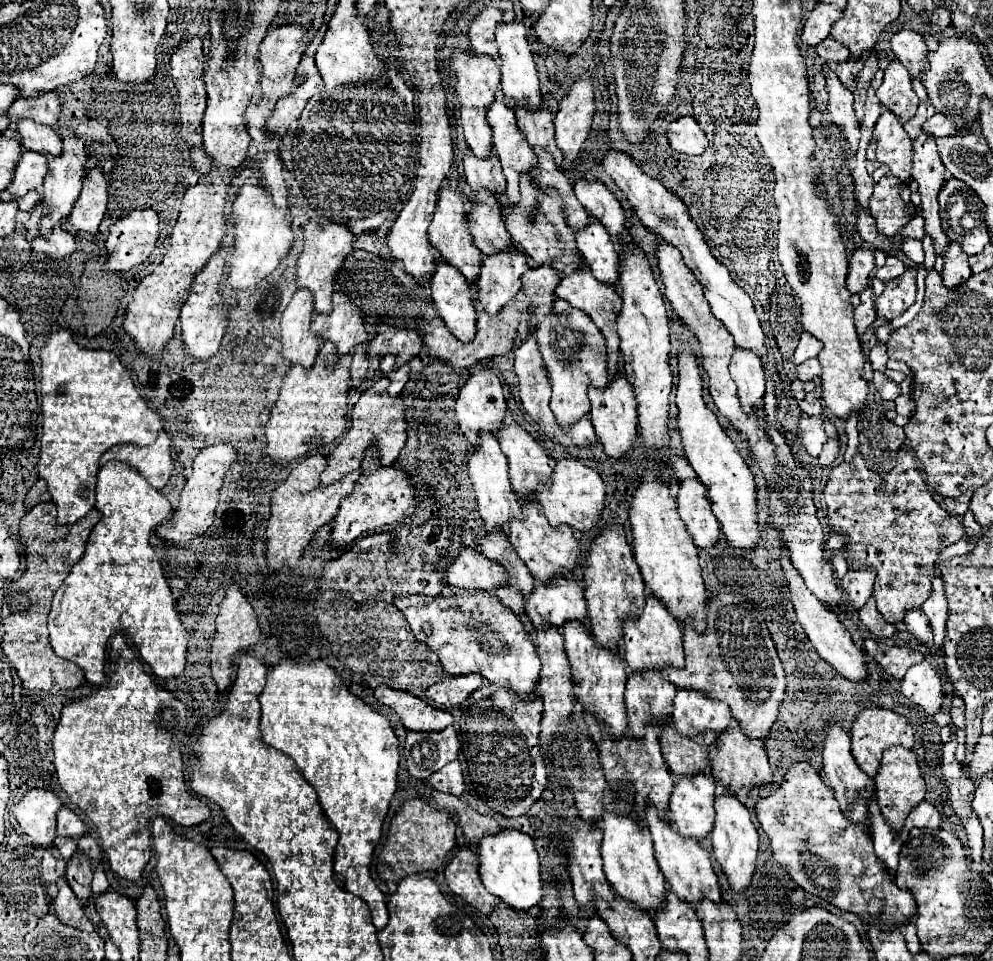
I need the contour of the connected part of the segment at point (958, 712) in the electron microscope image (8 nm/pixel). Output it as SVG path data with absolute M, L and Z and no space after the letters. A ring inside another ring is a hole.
M953 698L953 706L951 706L951 722L959 728L959 730L963 730L965 728L965 716L963 716L963 710L965 710L965 706L963 706L963 702L961 702L961 698Z

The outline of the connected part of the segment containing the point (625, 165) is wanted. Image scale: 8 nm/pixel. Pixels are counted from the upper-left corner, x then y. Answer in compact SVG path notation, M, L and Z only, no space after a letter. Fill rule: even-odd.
M617 150L609 152L605 158L601 158L601 164L603 164L605 172L615 180L615 184L619 186L619 190L627 196L627 200L631 202L635 214L643 222L643 226L647 226L649 230L653 230L657 236L661 236L663 240L667 240L669 244L673 244L683 254L685 264L693 270L693 274L697 276L697 280L705 288L705 296L707 296L707 300L711 304L711 312L733 334L735 344L739 348L755 352L761 358L761 362L765 364L765 356L767 356L765 334L761 330L761 324L759 324L759 318L755 314L753 302L733 282L729 270L713 258L707 242L703 240L703 234L699 232L699 228L695 226L695 222L689 218L687 206L675 194L671 194L659 180L653 180L653 178L645 176L643 170L627 154L623 154L623 152L617 152Z

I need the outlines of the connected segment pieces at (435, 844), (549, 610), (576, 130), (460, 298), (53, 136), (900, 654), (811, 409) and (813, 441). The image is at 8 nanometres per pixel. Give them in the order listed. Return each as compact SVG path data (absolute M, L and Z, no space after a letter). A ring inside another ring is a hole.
M415 798L407 800L399 810L397 816L391 820L389 834L385 840L383 850L377 856L377 874L383 880L399 882L409 874L419 874L427 870L437 870L445 864L449 850L455 844L455 822L451 814L433 808L429 802Z
M557 578L555 586L539 584L539 588L529 594L525 608L537 628L561 628L573 620L581 624L587 624L589 620L583 588L573 578Z
M583 74L561 100L559 112L555 114L555 138L557 146L565 154L565 162L573 162L583 148L591 132L595 114L595 94L589 74Z
M437 264L431 278L431 292L437 312L451 334L465 344L471 342L475 336L477 312L465 276L451 264Z
M33 120L17 122L17 132L21 136L21 144L39 154L61 154L61 138L59 134L45 124L37 124Z
M867 640L865 650L871 658L875 658L887 674L891 674L895 680L901 680L905 672L913 666L919 664L925 656L921 652L909 650L909 648L897 648L897 646L887 646L877 640Z
M809 393L803 400L798 402L803 413L809 416L820 417L823 414L824 408L822 406L823 402L820 403L821 398L817 398L813 393Z
M801 416L799 420L799 440L809 456L817 458L821 454L823 444L827 442L827 434L823 430L823 420L821 418L809 418Z

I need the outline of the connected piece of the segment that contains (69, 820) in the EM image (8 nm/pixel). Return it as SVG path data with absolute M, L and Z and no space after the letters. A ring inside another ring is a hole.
M63 806L57 812L57 834L61 836L71 836L71 838L81 838L87 832L87 824L69 808Z

